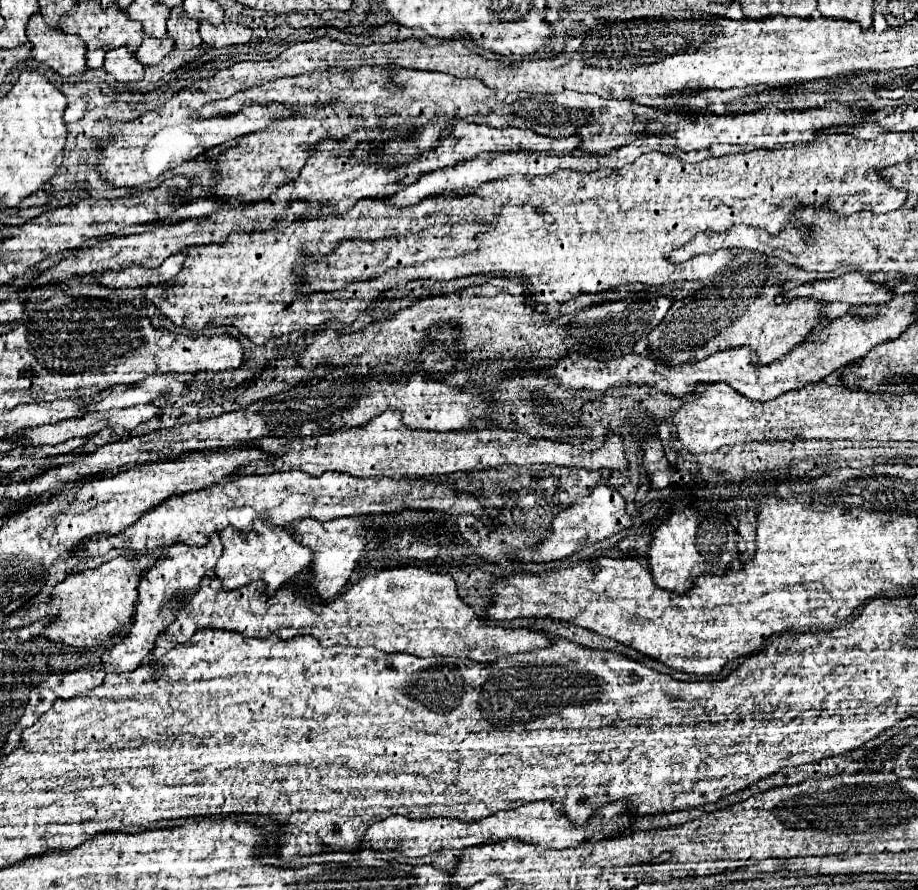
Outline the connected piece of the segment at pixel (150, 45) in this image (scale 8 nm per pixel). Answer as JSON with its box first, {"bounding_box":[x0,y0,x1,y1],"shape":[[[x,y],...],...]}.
{"bounding_box":[135,37,173,65],"shape":[[[145,37],[141,47],[137,49],[135,57],[141,65],[157,65],[165,55],[169,55],[171,49],[173,49],[173,39],[171,37],[165,37],[165,39]]]}

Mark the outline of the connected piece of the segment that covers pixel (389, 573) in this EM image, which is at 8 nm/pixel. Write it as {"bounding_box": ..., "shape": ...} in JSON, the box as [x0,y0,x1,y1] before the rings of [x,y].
{"bounding_box":[149,567,551,663],"shape":[[[399,567],[399,569],[387,569],[379,571],[375,575],[367,575],[361,581],[353,583],[347,593],[337,595],[329,603],[319,603],[312,600],[312,596],[306,593],[301,597],[293,591],[293,585],[279,589],[275,595],[263,595],[266,588],[265,582],[258,580],[238,590],[223,591],[219,578],[205,576],[189,601],[181,605],[175,614],[174,621],[166,631],[158,636],[149,663],[159,661],[175,645],[185,643],[191,639],[191,635],[201,627],[225,627],[225,629],[237,629],[249,637],[269,637],[277,635],[279,639],[287,641],[295,635],[307,635],[311,633],[323,647],[333,645],[351,645],[351,647],[377,647],[385,653],[409,653],[417,657],[429,657],[429,655],[451,655],[451,657],[467,657],[479,663],[493,663],[497,657],[535,651],[551,645],[549,635],[543,631],[533,629],[503,629],[503,627],[491,627],[481,623],[481,617],[473,613],[473,609],[461,599],[457,583],[449,575],[441,573],[429,573],[419,567]]]}

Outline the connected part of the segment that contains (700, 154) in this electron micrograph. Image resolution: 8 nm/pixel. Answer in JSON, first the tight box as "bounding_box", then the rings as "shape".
{"bounding_box":[677,149,710,163],"shape":[[[704,149],[701,151],[677,151],[677,155],[683,159],[683,161],[689,161],[689,163],[698,163],[703,161],[704,159],[710,157],[709,150]]]}

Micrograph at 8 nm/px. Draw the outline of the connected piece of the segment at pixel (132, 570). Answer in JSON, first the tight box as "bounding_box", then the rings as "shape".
{"bounding_box":[41,555,152,647],"shape":[[[119,555],[95,569],[73,573],[57,583],[53,589],[53,603],[47,611],[47,615],[55,617],[55,621],[51,621],[41,635],[73,647],[109,645],[117,633],[131,625],[137,605],[137,585],[150,562],[152,559],[149,555],[132,559]]]}

